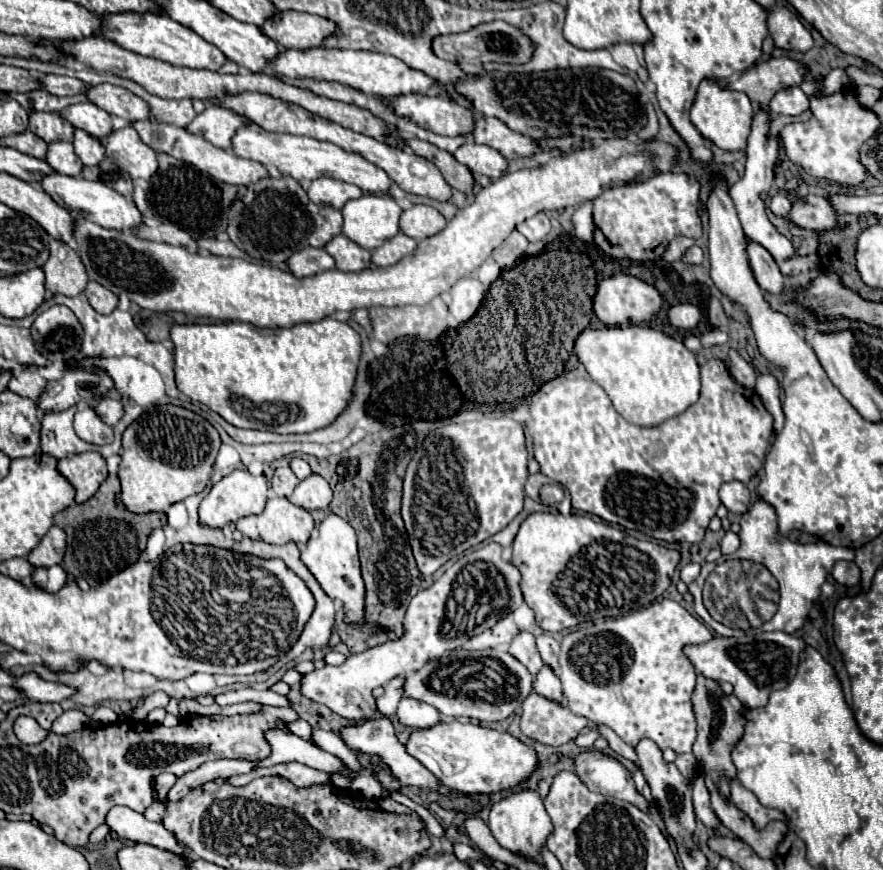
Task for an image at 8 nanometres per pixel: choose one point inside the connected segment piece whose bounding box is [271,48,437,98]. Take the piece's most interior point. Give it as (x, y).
(378, 74)

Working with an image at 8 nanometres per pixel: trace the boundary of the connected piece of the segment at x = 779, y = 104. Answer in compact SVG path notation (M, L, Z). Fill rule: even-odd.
M791 86L785 90L779 90L773 100L769 102L769 110L773 114L783 116L799 116L801 112L809 110L809 98L799 86Z

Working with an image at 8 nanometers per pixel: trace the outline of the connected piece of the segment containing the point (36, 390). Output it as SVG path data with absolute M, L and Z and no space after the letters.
M31 366L31 368L23 368L23 370L13 372L13 378L9 380L9 390L19 396L37 400L39 394L43 392L45 384L47 384L47 380L37 372L35 366Z

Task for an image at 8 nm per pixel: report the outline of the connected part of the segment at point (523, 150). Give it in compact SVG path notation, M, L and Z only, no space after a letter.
M477 114L477 124L471 138L477 144L485 144L499 150L507 160L539 152L539 146L535 146L533 138L511 130L507 124L499 122L499 118L489 118L483 114Z

